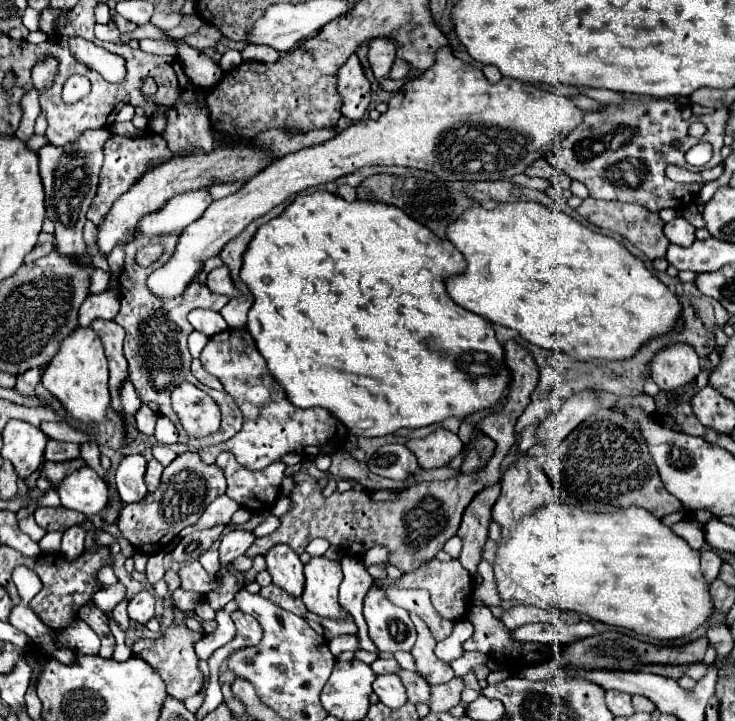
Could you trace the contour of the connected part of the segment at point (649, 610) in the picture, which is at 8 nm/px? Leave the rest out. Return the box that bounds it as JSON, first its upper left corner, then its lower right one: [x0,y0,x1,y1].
[497,501,713,641]

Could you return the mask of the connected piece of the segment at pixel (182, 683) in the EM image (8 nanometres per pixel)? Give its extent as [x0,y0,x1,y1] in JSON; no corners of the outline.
[133,626,205,701]

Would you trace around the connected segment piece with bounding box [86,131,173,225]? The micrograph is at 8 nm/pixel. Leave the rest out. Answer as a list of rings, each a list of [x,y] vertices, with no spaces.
[[[149,131],[147,135],[139,135],[139,137],[121,137],[121,135],[111,135],[105,143],[105,165],[99,177],[99,191],[97,197],[93,199],[93,205],[89,209],[86,217],[89,221],[93,221],[95,225],[99,225],[99,221],[103,221],[103,215],[111,209],[111,205],[133,185],[137,183],[149,169],[167,163],[169,159],[173,159],[171,151],[167,149],[167,141]]]

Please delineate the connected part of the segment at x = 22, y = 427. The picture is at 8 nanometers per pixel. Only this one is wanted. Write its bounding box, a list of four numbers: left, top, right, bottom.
[1,421,47,479]

